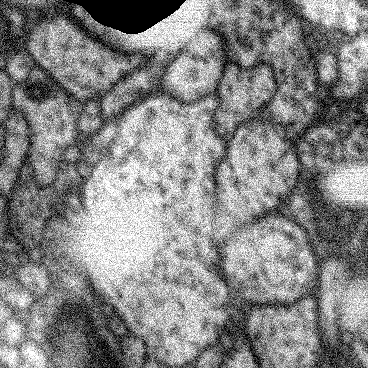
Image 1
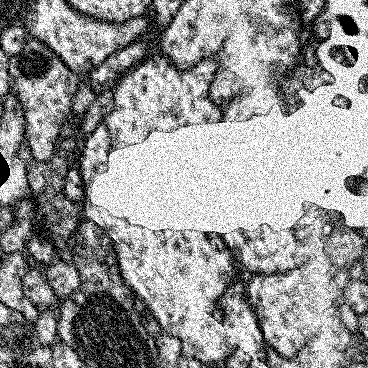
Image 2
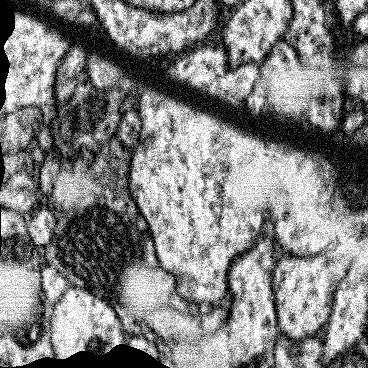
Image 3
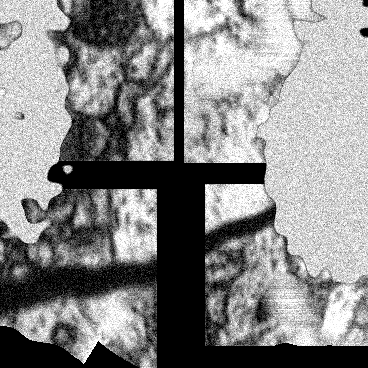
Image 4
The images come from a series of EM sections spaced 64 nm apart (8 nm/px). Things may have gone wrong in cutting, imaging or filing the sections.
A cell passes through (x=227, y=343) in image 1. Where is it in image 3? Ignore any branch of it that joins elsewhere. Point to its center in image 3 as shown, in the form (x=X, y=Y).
(x=216, y=319)

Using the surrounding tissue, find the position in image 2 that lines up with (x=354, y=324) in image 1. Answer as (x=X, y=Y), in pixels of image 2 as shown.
(x=344, y=263)

